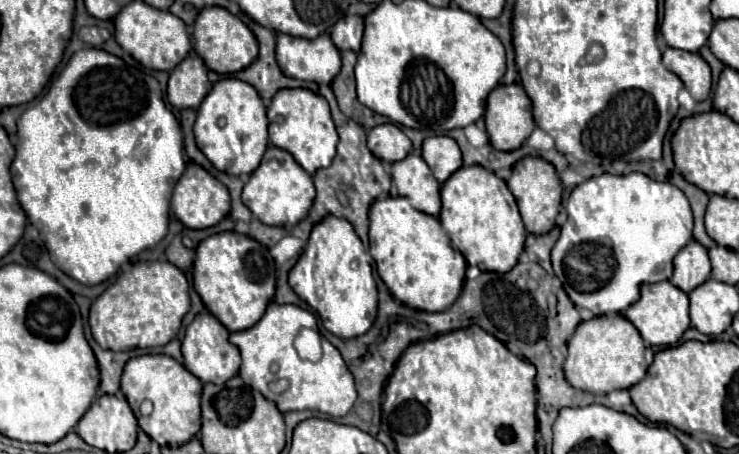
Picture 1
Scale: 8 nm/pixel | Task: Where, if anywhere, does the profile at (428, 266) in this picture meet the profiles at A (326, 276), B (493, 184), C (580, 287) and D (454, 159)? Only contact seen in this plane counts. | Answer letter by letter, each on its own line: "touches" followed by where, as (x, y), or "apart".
A: touches (370, 257)
B: touches (451, 242)
C: apart
D: apart

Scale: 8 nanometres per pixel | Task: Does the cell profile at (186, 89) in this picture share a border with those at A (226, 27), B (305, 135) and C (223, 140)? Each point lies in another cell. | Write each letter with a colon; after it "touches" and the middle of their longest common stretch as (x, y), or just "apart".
A: touches (202, 60)
B: apart
C: touches (205, 96)

